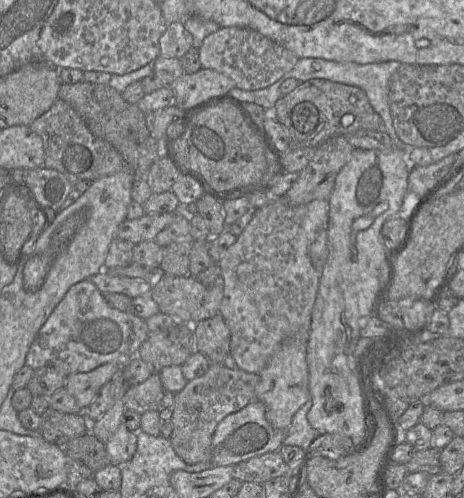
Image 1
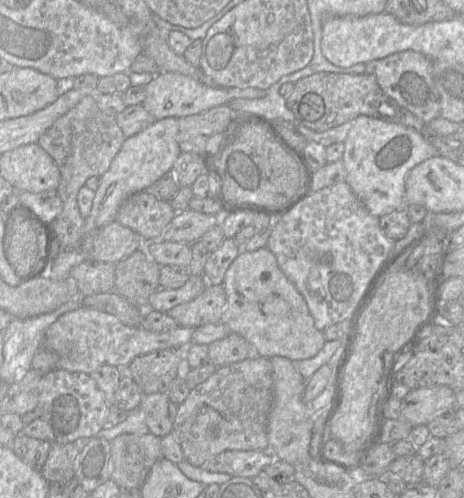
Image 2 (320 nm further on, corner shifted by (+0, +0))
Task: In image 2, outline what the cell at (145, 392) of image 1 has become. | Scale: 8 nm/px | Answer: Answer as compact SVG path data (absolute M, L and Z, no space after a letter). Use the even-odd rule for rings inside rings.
M166 393L143 395L140 403L149 433L160 438L173 432L173 421L169 417L168 404L169 398Z

